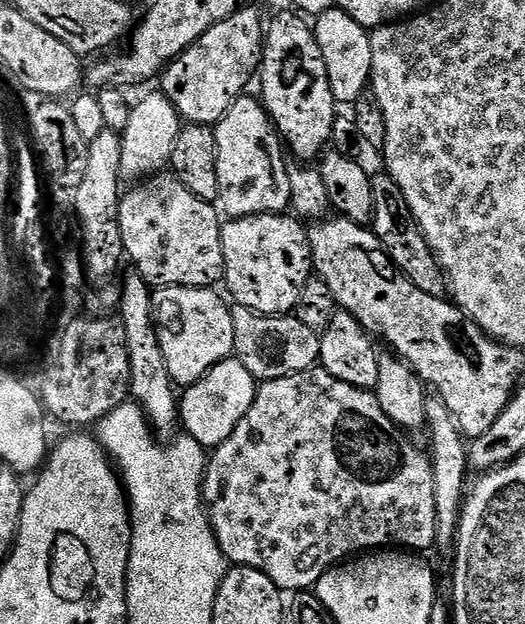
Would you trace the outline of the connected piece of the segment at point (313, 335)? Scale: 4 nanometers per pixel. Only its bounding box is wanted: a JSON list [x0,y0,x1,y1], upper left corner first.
[231,305,320,383]

